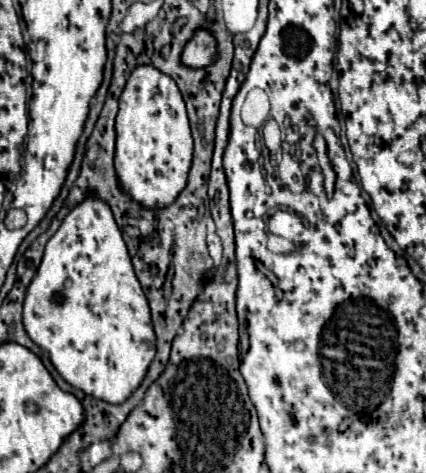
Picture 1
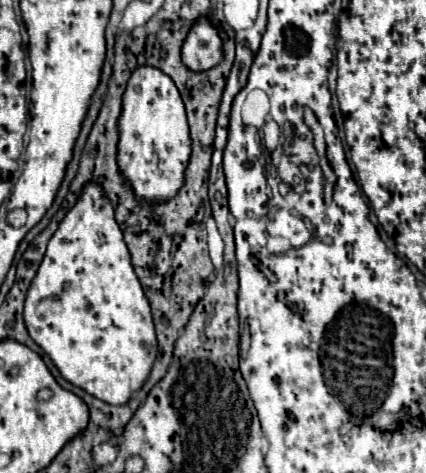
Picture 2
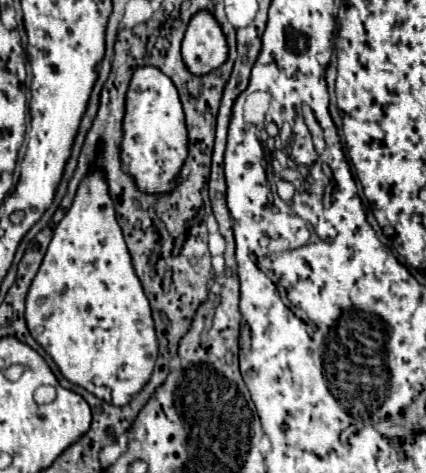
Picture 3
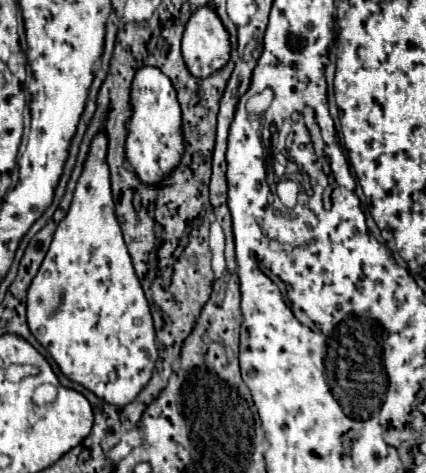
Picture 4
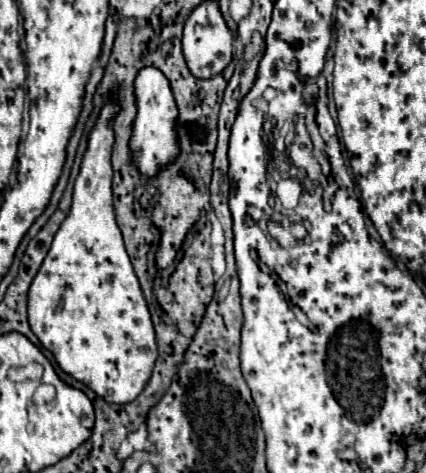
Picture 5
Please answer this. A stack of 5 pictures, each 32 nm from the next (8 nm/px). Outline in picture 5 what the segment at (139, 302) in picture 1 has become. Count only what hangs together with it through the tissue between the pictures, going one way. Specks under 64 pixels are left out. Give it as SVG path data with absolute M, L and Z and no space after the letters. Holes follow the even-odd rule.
M108 94L100 110L100 116L90 132L88 148L82 158L80 174L74 184L74 200L68 218L62 222L60 230L54 236L50 252L46 254L32 286L28 292L28 320L32 332L40 342L54 354L58 366L92 388L98 396L112 404L132 402L148 382L152 366L156 362L158 350L154 340L154 326L150 312L138 284L136 274L132 272L130 258L126 254L120 228L114 220L112 208L112 148L114 148L114 118L120 112L120 102L116 96Z

